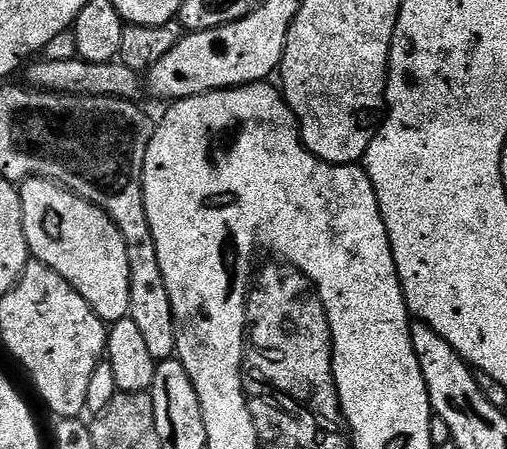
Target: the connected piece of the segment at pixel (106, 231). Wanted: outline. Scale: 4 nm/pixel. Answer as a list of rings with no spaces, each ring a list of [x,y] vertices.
[[[25,179],[18,187],[24,214],[24,232],[31,258],[58,273],[94,309],[105,324],[128,318],[130,305],[130,257],[126,257],[126,241],[114,221],[91,199],[84,199],[50,179]]]

